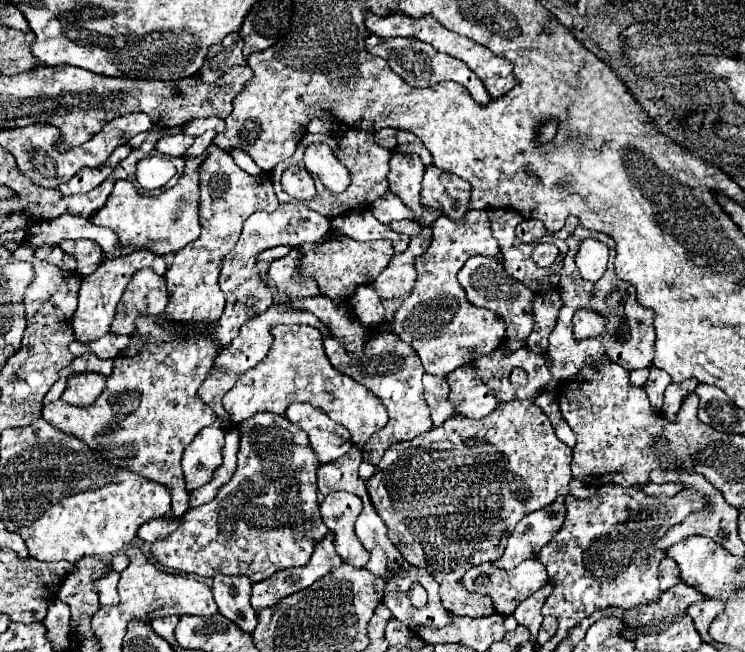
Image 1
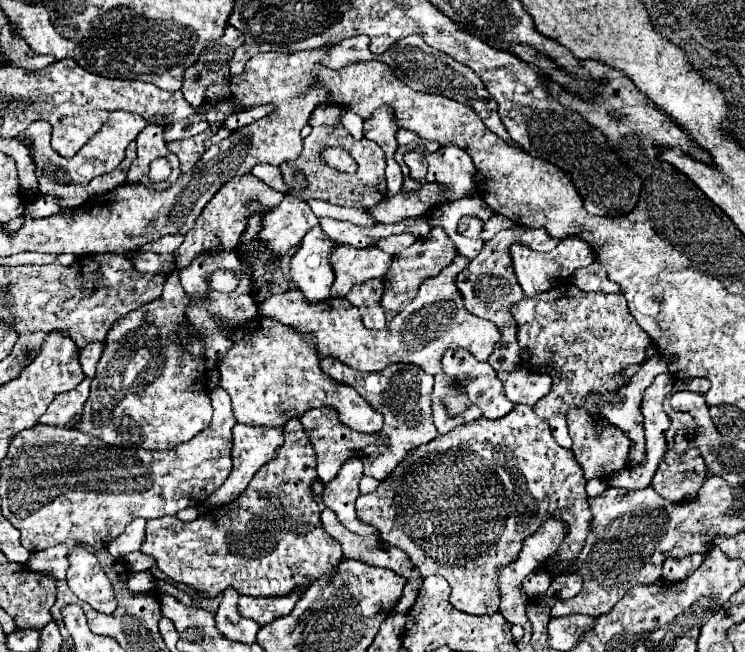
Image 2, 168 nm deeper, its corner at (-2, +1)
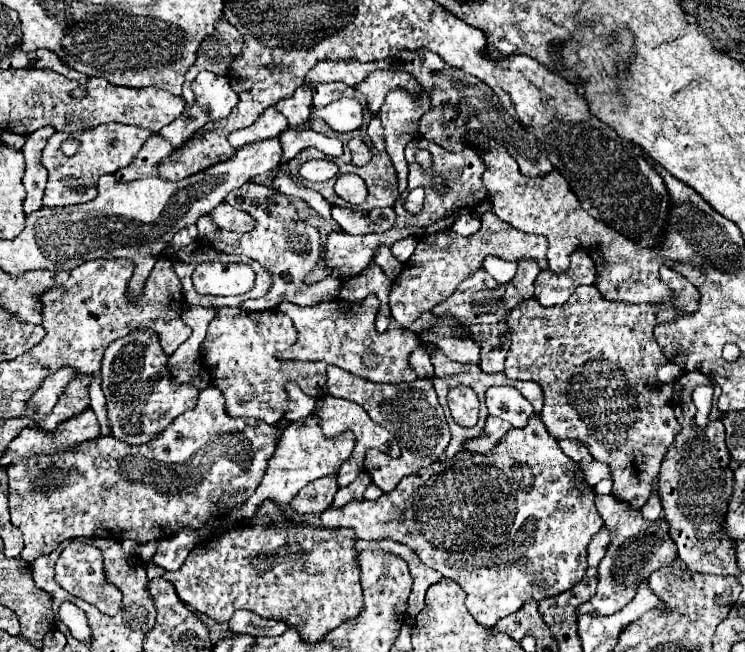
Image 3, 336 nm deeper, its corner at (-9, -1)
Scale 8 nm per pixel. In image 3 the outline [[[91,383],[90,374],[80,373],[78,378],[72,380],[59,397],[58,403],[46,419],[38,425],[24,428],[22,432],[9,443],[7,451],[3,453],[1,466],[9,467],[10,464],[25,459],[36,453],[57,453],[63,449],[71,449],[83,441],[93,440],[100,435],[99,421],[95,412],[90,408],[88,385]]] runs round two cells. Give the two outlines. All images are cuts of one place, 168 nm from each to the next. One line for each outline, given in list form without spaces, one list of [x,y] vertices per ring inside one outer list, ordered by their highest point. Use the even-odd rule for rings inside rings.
[[[80,373],[78,378],[72,380],[59,397],[58,403],[46,419],[38,423],[43,431],[49,432],[55,429],[59,423],[64,422],[79,414],[83,409],[90,407],[88,385],[91,383],[90,374]]]
[[[87,407],[71,418],[59,423],[54,430],[46,432],[32,425],[9,443],[7,451],[3,453],[1,466],[25,459],[36,453],[57,453],[63,449],[71,449],[83,441],[93,440],[100,435],[99,421],[92,408]]]

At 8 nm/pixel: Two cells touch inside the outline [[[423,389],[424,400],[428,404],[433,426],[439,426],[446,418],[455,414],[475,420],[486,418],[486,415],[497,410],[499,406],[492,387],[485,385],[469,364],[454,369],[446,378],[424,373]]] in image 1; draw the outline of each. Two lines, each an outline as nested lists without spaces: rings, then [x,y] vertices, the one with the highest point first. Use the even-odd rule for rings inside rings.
[[[469,364],[454,369],[447,375],[446,381],[455,414],[478,420],[497,410],[499,403],[492,387],[485,385]]]
[[[424,373],[423,389],[433,426],[439,426],[446,418],[455,415],[455,409],[452,408],[449,400],[449,383],[446,378]]]

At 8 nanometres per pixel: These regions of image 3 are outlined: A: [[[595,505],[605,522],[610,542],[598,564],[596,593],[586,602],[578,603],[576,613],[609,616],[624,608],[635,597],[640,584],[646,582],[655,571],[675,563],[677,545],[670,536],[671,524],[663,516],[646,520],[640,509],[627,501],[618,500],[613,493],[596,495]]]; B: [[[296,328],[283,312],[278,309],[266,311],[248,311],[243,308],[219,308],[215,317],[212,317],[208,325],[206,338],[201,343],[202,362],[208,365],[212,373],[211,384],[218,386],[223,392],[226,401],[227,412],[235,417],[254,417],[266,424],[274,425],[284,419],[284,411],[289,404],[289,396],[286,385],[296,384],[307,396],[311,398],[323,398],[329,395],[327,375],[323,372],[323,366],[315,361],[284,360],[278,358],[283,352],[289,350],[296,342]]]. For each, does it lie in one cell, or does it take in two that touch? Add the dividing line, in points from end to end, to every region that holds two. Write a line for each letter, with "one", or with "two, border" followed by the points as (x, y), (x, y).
A: one
B: one

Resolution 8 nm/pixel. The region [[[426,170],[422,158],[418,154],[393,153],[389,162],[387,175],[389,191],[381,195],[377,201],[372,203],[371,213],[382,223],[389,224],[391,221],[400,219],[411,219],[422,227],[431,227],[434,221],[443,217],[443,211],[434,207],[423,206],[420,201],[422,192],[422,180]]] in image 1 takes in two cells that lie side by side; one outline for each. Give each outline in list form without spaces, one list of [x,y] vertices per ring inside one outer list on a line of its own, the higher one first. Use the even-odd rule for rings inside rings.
[[[393,153],[387,179],[389,190],[412,212],[413,220],[422,227],[431,227],[436,219],[443,217],[443,211],[423,206],[420,201],[425,170],[418,154]]]
[[[390,190],[372,203],[371,213],[373,213],[378,221],[387,224],[400,219],[413,220],[412,212],[410,212],[408,207],[403,205],[400,198],[393,195]]]

